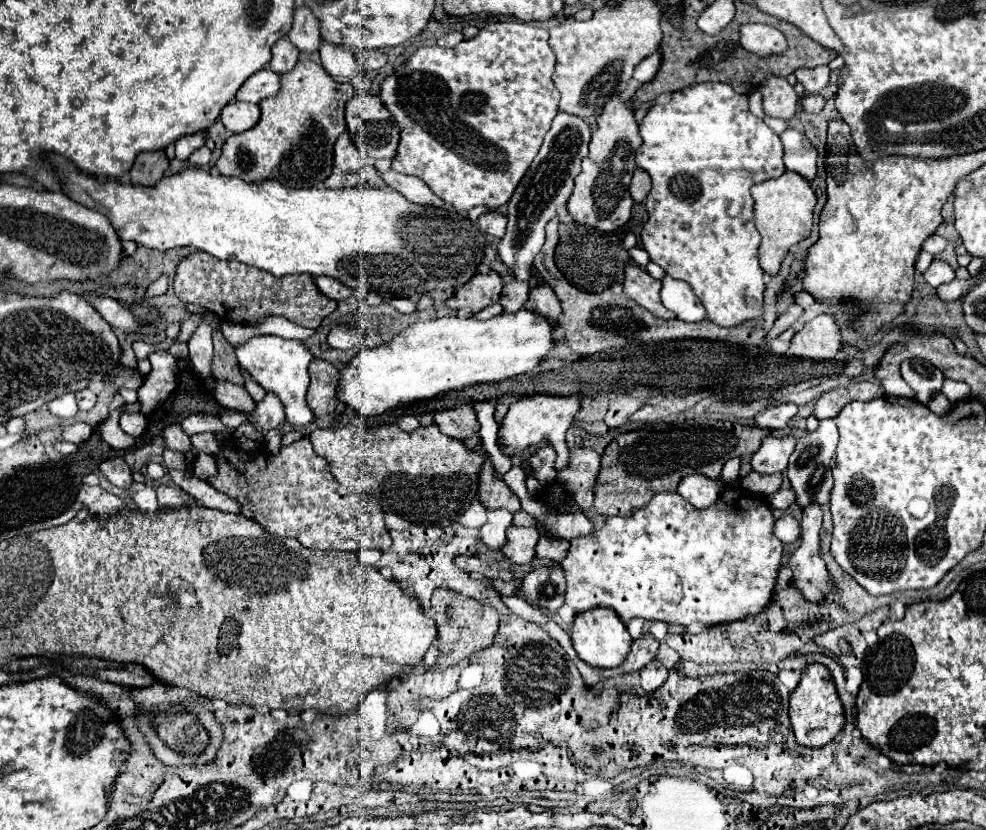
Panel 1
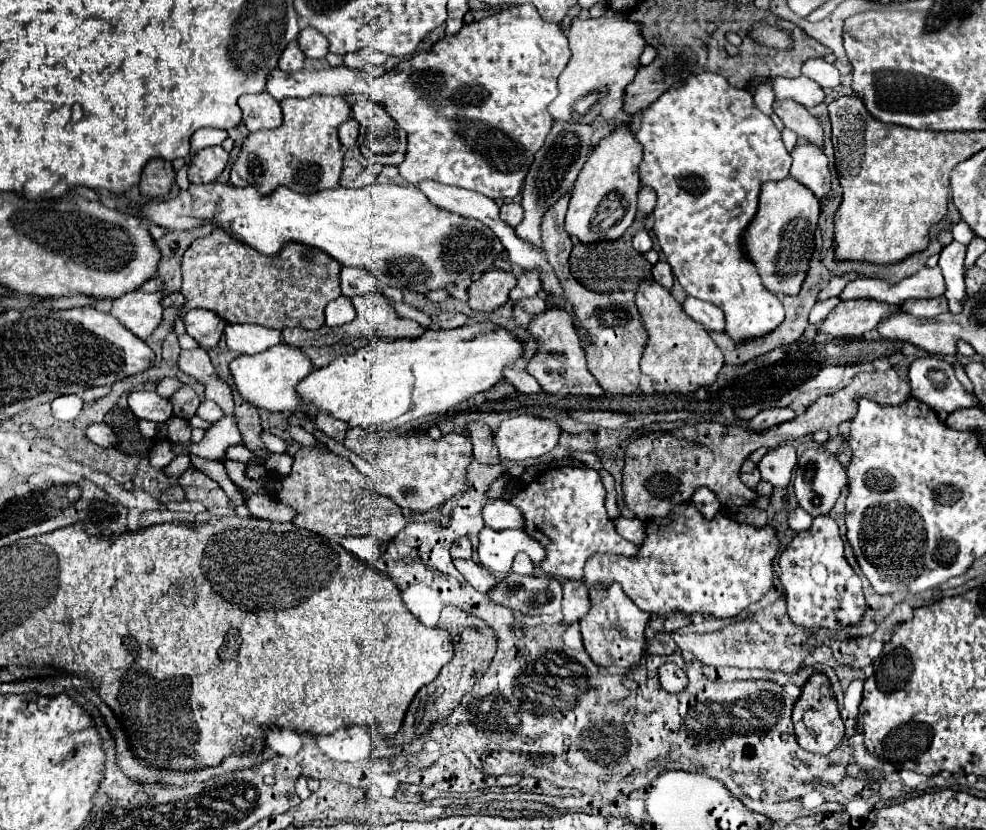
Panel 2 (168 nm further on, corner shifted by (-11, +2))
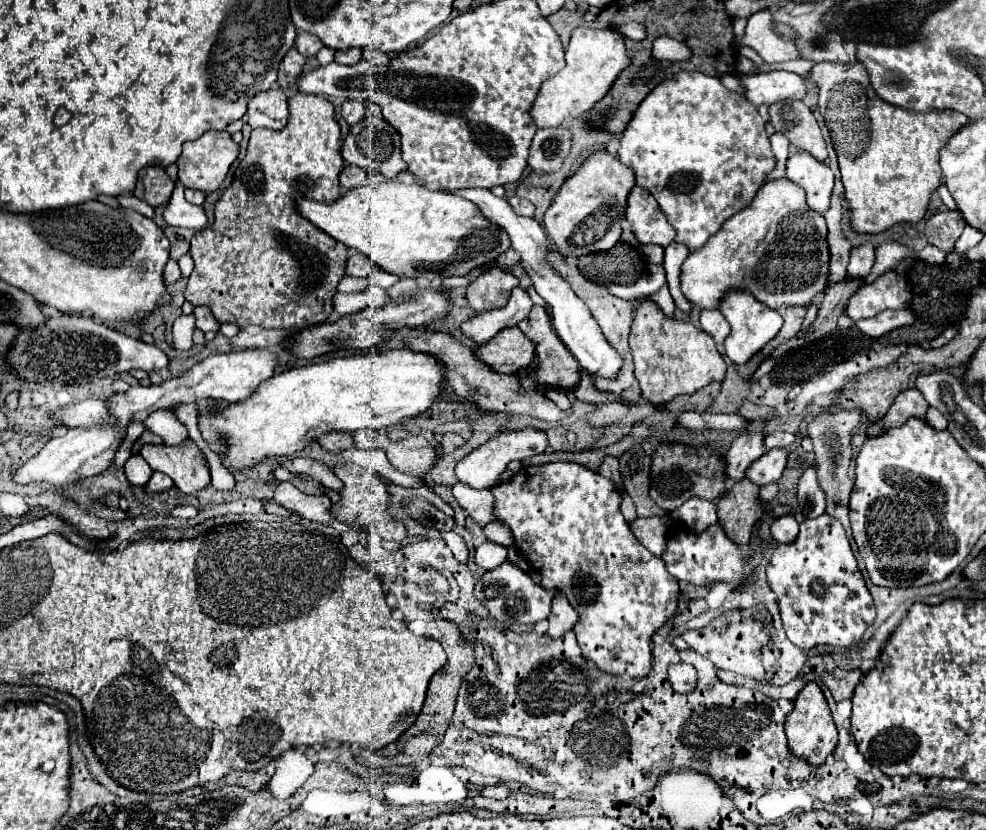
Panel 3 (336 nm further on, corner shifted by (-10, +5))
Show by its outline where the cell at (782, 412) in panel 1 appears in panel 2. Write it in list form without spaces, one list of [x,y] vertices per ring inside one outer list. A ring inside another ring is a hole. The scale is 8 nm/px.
[[[777,407],[777,409],[767,409],[767,411],[761,411],[757,413],[751,421],[749,421],[749,429],[753,431],[763,431],[763,429],[769,429],[773,425],[779,425],[779,423],[785,423],[789,419],[793,419],[795,413],[789,409],[789,407]]]

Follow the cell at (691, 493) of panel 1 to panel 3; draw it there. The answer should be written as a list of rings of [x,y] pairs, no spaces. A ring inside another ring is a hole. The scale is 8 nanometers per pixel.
[[[690,498],[676,510],[676,520],[680,520],[688,530],[698,534],[718,522],[716,504],[702,498]]]

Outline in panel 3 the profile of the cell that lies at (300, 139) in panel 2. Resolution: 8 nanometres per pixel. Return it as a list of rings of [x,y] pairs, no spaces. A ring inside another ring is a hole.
[[[298,92],[288,100],[288,108],[290,120],[284,130],[252,130],[246,158],[236,168],[230,188],[226,188],[216,202],[216,222],[192,236],[190,254],[194,258],[194,272],[188,278],[184,296],[194,306],[206,304],[220,324],[260,324],[264,328],[284,330],[294,326],[306,328],[326,322],[334,312],[332,298],[340,278],[344,276],[348,248],[318,230],[312,222],[306,222],[298,214],[296,200],[308,198],[330,204],[340,198],[338,176],[344,168],[344,160],[340,156],[340,126],[334,118],[334,106],[322,96]]]

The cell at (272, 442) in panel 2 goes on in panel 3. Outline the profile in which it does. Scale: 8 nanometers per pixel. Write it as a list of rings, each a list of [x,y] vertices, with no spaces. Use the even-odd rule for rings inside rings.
[[[158,410],[154,414],[148,416],[148,420],[144,422],[144,426],[158,434],[166,444],[180,444],[188,438],[188,432],[186,428],[176,420],[174,412],[168,412],[168,410]]]

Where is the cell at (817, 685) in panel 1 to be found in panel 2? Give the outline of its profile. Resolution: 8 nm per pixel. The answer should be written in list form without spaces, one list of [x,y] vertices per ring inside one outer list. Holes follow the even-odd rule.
[[[813,673],[809,677],[809,681],[803,685],[803,693],[793,707],[793,725],[795,725],[795,735],[797,735],[799,745],[811,753],[827,755],[843,739],[845,725],[843,725],[843,719],[839,715],[837,699],[833,695],[833,689],[831,689],[827,675]]]

